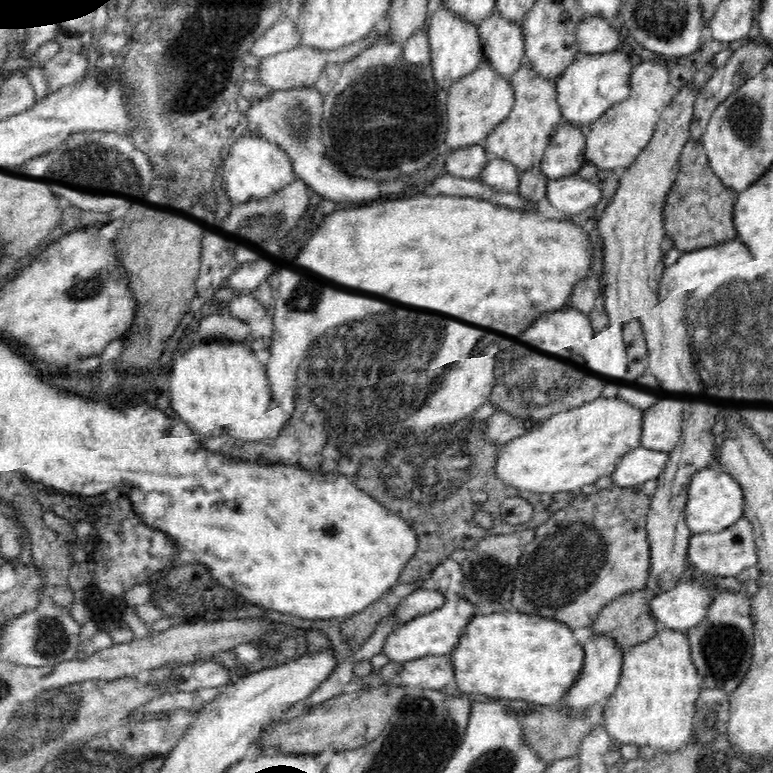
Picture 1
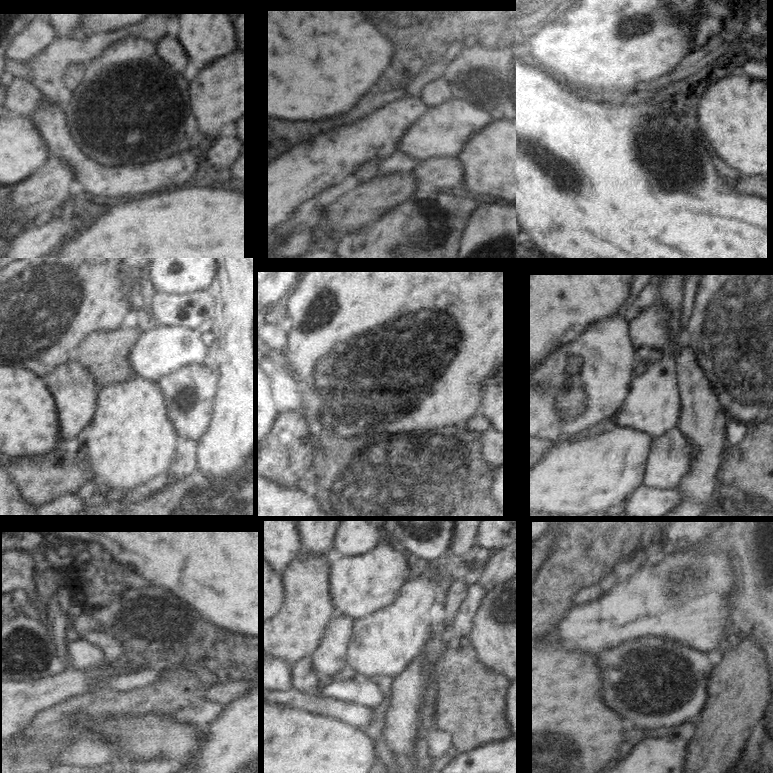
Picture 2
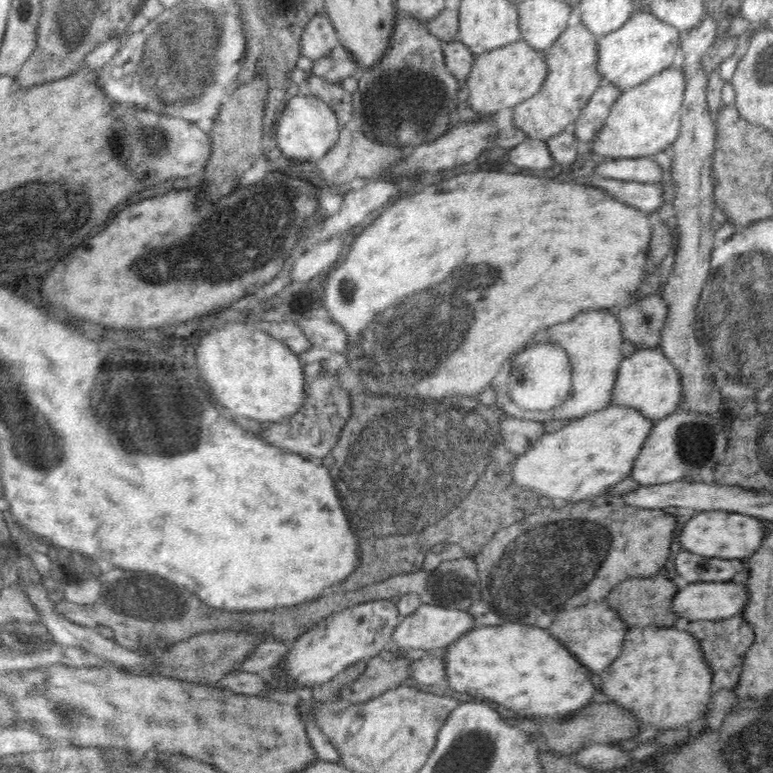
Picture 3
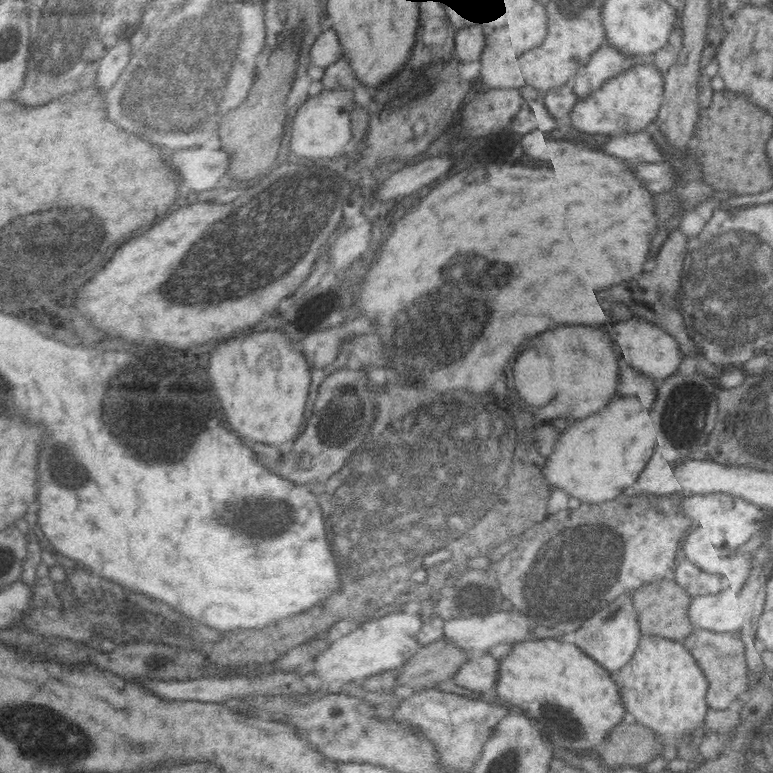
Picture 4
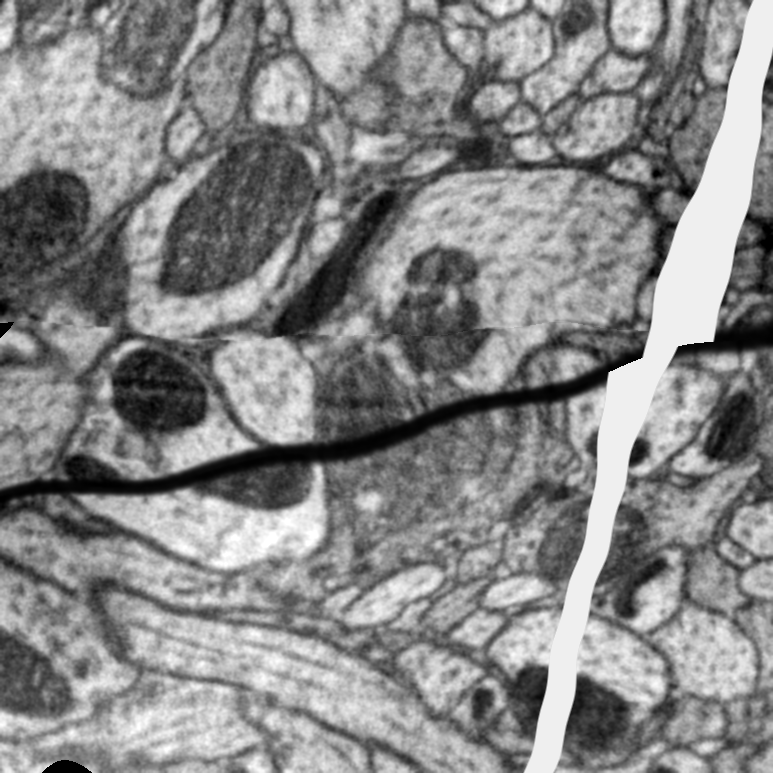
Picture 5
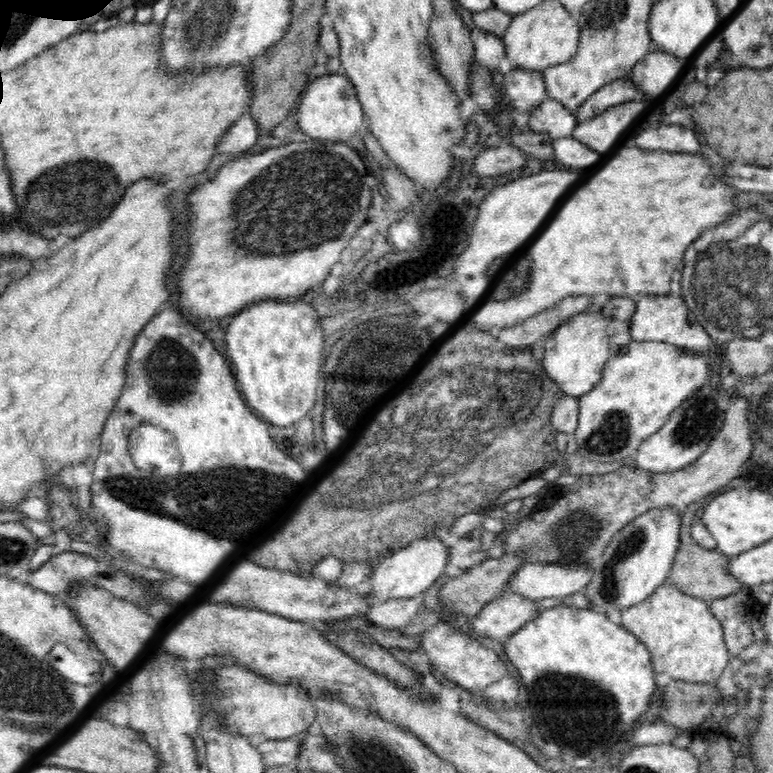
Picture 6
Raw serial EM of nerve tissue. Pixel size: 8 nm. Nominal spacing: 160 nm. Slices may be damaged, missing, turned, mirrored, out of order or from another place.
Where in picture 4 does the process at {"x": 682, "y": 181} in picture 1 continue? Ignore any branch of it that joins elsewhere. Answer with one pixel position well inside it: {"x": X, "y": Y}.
{"x": 731, "y": 138}

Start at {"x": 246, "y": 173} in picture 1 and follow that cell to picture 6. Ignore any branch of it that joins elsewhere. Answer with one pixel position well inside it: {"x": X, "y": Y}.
{"x": 330, "y": 112}

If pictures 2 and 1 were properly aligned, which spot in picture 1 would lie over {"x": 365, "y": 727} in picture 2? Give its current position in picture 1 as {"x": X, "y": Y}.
{"x": 600, "y": 221}

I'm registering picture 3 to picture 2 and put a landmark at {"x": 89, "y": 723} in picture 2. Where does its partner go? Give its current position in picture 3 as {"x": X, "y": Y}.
{"x": 102, "y": 710}

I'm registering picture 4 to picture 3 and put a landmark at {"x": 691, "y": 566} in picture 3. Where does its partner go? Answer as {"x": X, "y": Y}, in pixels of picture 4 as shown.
{"x": 684, "y": 581}

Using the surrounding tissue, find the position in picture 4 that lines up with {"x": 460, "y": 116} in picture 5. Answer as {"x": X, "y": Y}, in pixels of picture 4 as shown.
{"x": 476, "y": 112}

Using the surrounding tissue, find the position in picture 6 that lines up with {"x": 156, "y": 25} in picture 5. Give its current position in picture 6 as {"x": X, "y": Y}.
{"x": 191, "y": 44}

